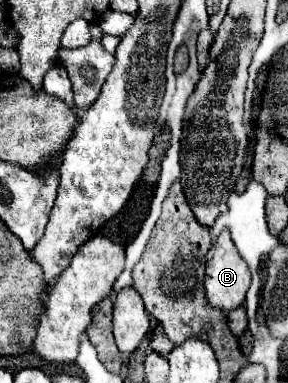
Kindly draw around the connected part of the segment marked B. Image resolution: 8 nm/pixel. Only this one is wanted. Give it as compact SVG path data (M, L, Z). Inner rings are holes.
M226 230L220 232L216 244L210 248L210 252L206 256L204 286L206 286L206 298L214 308L230 312L232 308L238 308L240 304L244 304L246 290L250 288L250 268L242 260L242 256L238 256L238 250L234 248L234 242L230 238L230 232L226 232Z

